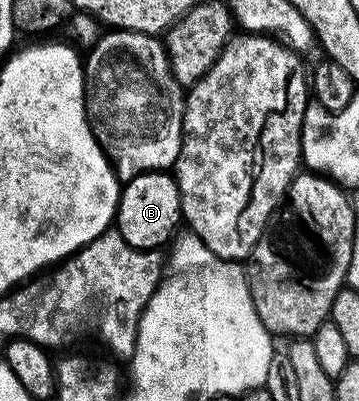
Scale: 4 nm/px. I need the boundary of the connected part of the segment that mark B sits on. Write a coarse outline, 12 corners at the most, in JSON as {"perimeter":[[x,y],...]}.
{"perimeter":[[145,172],[121,187],[116,230],[159,249],[181,220],[173,175]]}

